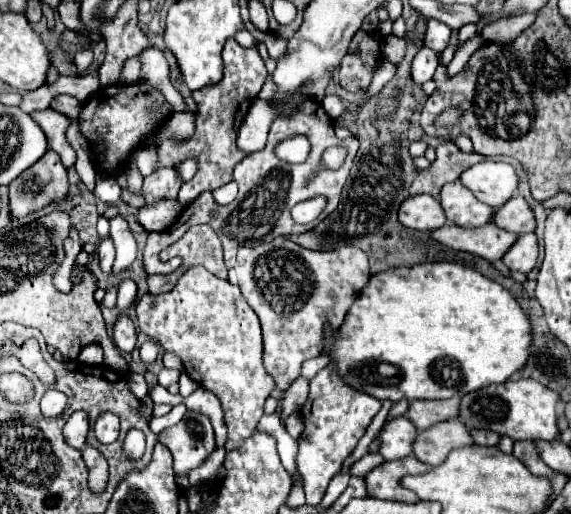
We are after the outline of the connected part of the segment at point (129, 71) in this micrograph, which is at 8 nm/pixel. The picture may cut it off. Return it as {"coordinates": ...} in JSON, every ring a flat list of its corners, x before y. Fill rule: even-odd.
{"coordinates":[[132,57,132,59,128,59,126,65,124,65,120,81,122,81,122,83,136,83,138,77,140,77,140,59,138,59,138,57]]}

